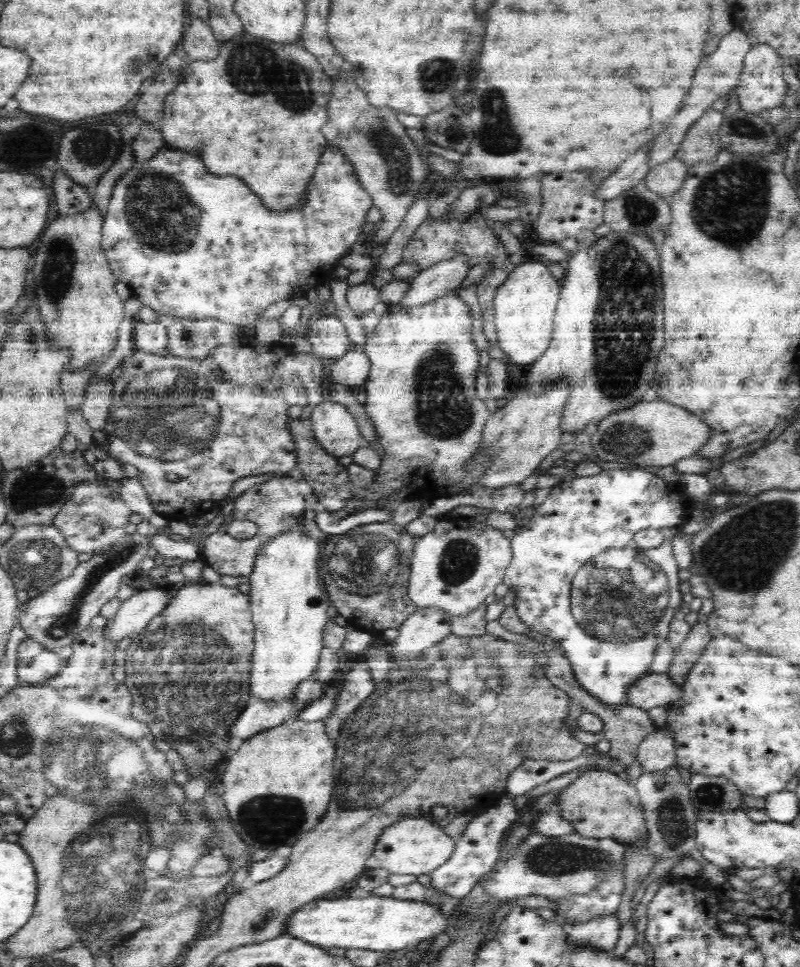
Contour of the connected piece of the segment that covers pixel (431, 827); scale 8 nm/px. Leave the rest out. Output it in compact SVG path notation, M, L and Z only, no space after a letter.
M408 815L383 830L371 852L368 865L382 867L392 874L430 874L452 856L456 843L444 833L443 828L428 819Z

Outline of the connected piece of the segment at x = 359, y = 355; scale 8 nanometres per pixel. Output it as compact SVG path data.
M351 348L330 364L326 364L326 376L334 383L352 389L366 382L370 359L360 348Z

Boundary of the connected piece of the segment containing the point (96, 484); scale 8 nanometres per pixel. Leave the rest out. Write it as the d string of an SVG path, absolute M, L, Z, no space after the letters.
M100 478L94 481L80 481L73 488L70 498L55 514L53 525L63 534L67 545L76 552L96 553L114 544L126 534L128 518L132 509L120 498L119 493L106 486Z

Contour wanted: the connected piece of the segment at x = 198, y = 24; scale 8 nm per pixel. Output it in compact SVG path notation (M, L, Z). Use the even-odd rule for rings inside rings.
M192 17L183 34L183 50L187 60L210 60L217 57L220 43L209 22L202 17Z

